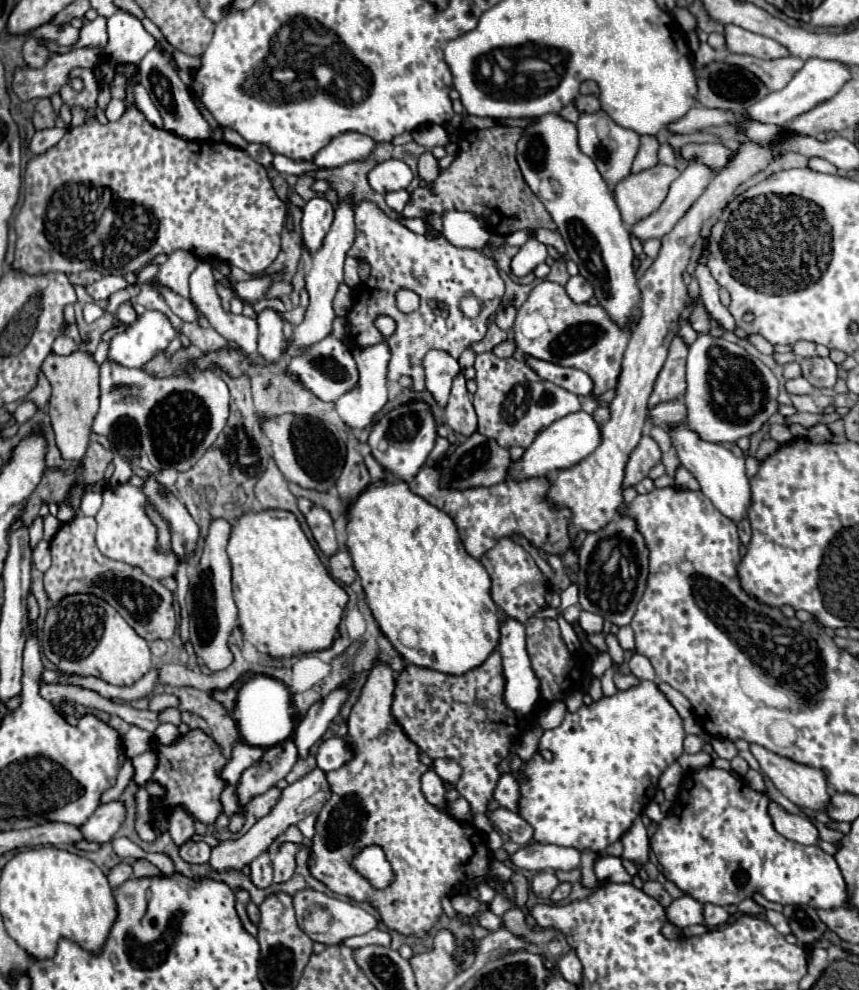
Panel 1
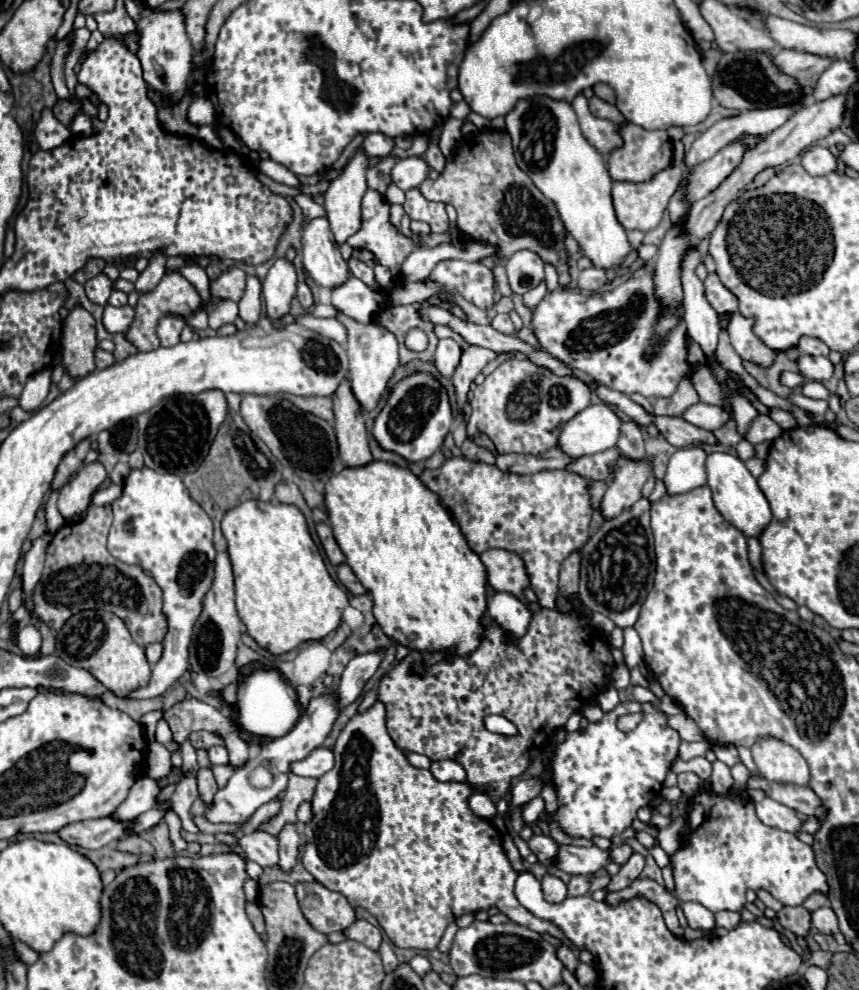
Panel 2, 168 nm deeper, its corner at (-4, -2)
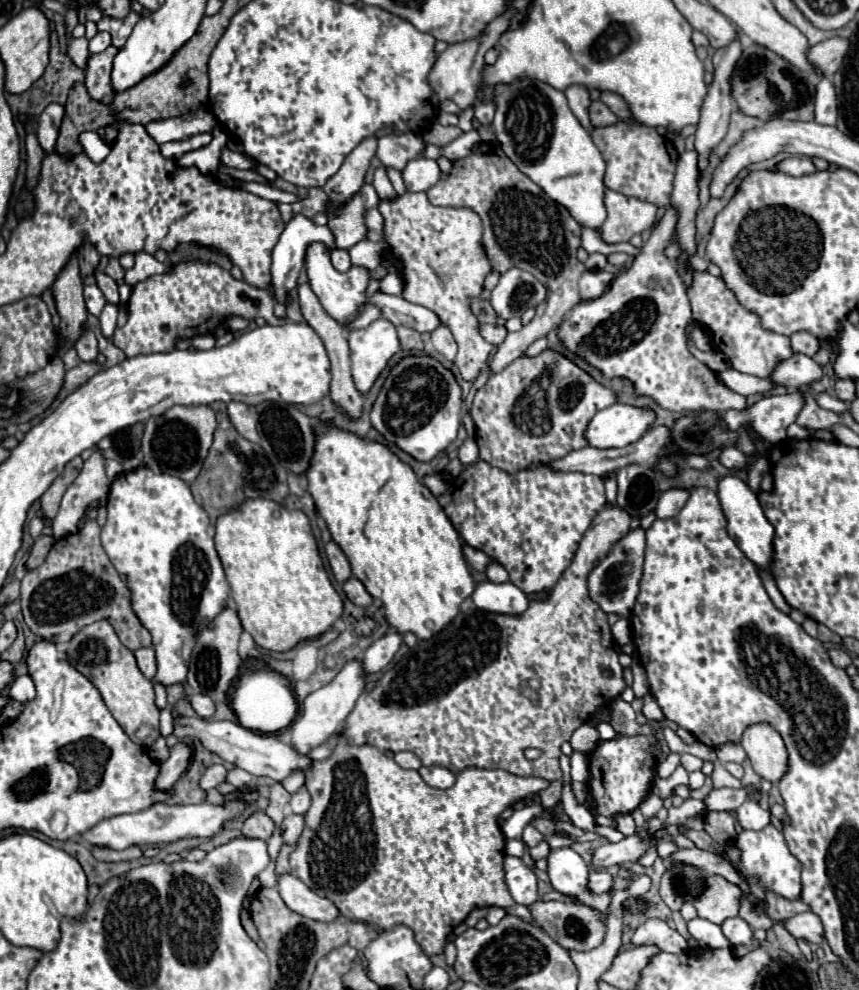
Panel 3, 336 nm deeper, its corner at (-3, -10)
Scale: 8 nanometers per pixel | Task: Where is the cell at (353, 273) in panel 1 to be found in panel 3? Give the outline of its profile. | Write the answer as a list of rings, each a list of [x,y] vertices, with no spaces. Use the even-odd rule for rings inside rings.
[[[295,215],[285,231],[281,233],[277,245],[273,247],[273,263],[271,263],[271,289],[273,289],[273,297],[275,297],[275,315],[277,317],[285,317],[285,309],[287,309],[287,297],[289,293],[297,287],[297,277],[299,277],[299,271],[305,263],[305,249],[309,243],[313,241],[321,241],[333,249],[337,249],[335,245],[335,237],[331,233],[329,227],[317,227],[311,219],[303,217],[303,215]]]

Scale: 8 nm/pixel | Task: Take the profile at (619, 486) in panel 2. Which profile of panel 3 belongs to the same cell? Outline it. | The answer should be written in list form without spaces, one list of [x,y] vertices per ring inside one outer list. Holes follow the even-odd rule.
[[[605,505],[591,521],[579,549],[565,569],[563,577],[545,601],[531,601],[521,617],[495,615],[465,607],[431,641],[419,641],[407,655],[389,669],[375,685],[369,685],[349,713],[343,735],[351,745],[375,745],[381,751],[413,751],[425,767],[445,767],[453,773],[465,767],[503,769],[519,777],[539,777],[545,781],[561,779],[559,755],[561,743],[569,741],[573,731],[589,715],[623,693],[623,667],[617,661],[617,643],[611,635],[607,615],[587,597],[587,573],[595,561],[607,553],[611,541],[619,541],[631,525],[629,513],[615,505]],[[523,749],[539,749],[539,759],[525,759]]]

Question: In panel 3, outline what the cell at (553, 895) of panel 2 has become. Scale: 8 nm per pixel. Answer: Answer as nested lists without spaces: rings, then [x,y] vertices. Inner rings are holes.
[[[537,901],[531,905],[531,913],[537,921],[537,925],[563,949],[575,949],[575,951],[593,951],[605,941],[607,921],[605,917],[587,907],[587,905],[575,905],[575,903],[563,903],[563,901]]]

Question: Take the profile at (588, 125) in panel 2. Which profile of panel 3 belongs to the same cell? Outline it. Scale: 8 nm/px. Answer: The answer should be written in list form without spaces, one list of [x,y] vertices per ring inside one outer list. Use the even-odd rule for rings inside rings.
[[[571,85],[571,87],[565,89],[565,97],[567,97],[567,101],[569,101],[569,109],[571,109],[573,115],[579,119],[579,123],[581,123],[587,131],[591,131],[593,125],[591,125],[589,115],[587,115],[587,109],[589,109],[589,105],[591,105],[589,91],[583,89],[583,87],[579,87],[579,85]]]

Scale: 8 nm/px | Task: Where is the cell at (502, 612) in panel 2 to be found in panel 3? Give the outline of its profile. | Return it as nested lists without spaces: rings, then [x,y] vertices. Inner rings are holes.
[[[491,581],[479,583],[471,597],[479,609],[489,611],[489,613],[503,613],[503,615],[519,617],[529,607],[527,595],[515,585],[511,585],[509,581],[503,585],[495,585]]]

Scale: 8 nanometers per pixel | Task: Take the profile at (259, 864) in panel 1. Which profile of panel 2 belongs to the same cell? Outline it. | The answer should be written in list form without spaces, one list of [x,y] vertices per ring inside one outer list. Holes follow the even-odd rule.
[[[256,829],[240,837],[240,847],[250,861],[256,861],[260,867],[270,867],[278,863],[278,839],[262,829]]]

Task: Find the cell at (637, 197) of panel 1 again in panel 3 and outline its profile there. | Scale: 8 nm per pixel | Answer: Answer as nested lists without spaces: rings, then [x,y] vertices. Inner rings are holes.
[[[613,189],[605,191],[605,207],[607,219],[599,235],[607,243],[629,241],[633,235],[649,231],[657,223],[657,205],[627,197]]]

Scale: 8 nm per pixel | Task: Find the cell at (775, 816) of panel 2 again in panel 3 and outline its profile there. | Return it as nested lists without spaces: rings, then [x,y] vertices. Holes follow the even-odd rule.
[[[747,801],[747,805],[741,805],[737,809],[737,815],[739,815],[739,825],[743,829],[753,829],[753,831],[759,831],[763,827],[767,827],[771,823],[771,813],[769,809],[761,807],[759,803],[755,801]]]

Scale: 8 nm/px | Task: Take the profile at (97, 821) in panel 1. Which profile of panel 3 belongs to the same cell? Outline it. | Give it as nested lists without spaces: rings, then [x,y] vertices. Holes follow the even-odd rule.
[[[177,743],[171,749],[171,755],[165,763],[161,763],[161,771],[155,779],[155,791],[169,791],[173,783],[181,777],[181,773],[187,769],[191,757],[191,749],[185,743]]]

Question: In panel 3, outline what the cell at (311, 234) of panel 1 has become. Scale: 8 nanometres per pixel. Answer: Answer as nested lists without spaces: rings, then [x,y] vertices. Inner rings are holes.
[[[311,243],[307,247],[307,255],[305,255],[305,267],[307,267],[307,277],[309,277],[309,285],[313,289],[313,293],[319,297],[323,309],[337,319],[339,323],[347,323],[357,315],[357,309],[361,303],[367,301],[365,295],[365,287],[369,283],[369,275],[365,269],[361,267],[351,267],[349,273],[339,273],[333,263],[331,263],[331,253],[329,247],[325,243]]]

